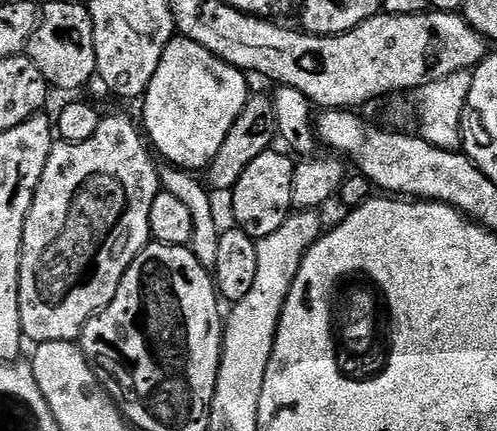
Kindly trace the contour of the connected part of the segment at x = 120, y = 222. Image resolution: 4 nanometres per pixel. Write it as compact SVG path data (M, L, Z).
M121 114L102 117L99 132L91 136L91 140L82 142L58 141L54 145L51 156L47 160L47 168L43 168L43 180L39 180L39 188L35 188L35 200L31 204L31 212L27 216L27 228L23 232L23 264L21 265L21 279L19 280L19 308L23 312L23 332L30 343L42 342L77 342L81 336L81 329L87 325L100 310L106 310L115 300L115 292L123 280L125 270L133 263L135 256L148 246L149 221L151 220L151 200L159 192L159 166L153 163L154 155L147 145L144 133L129 118Z

